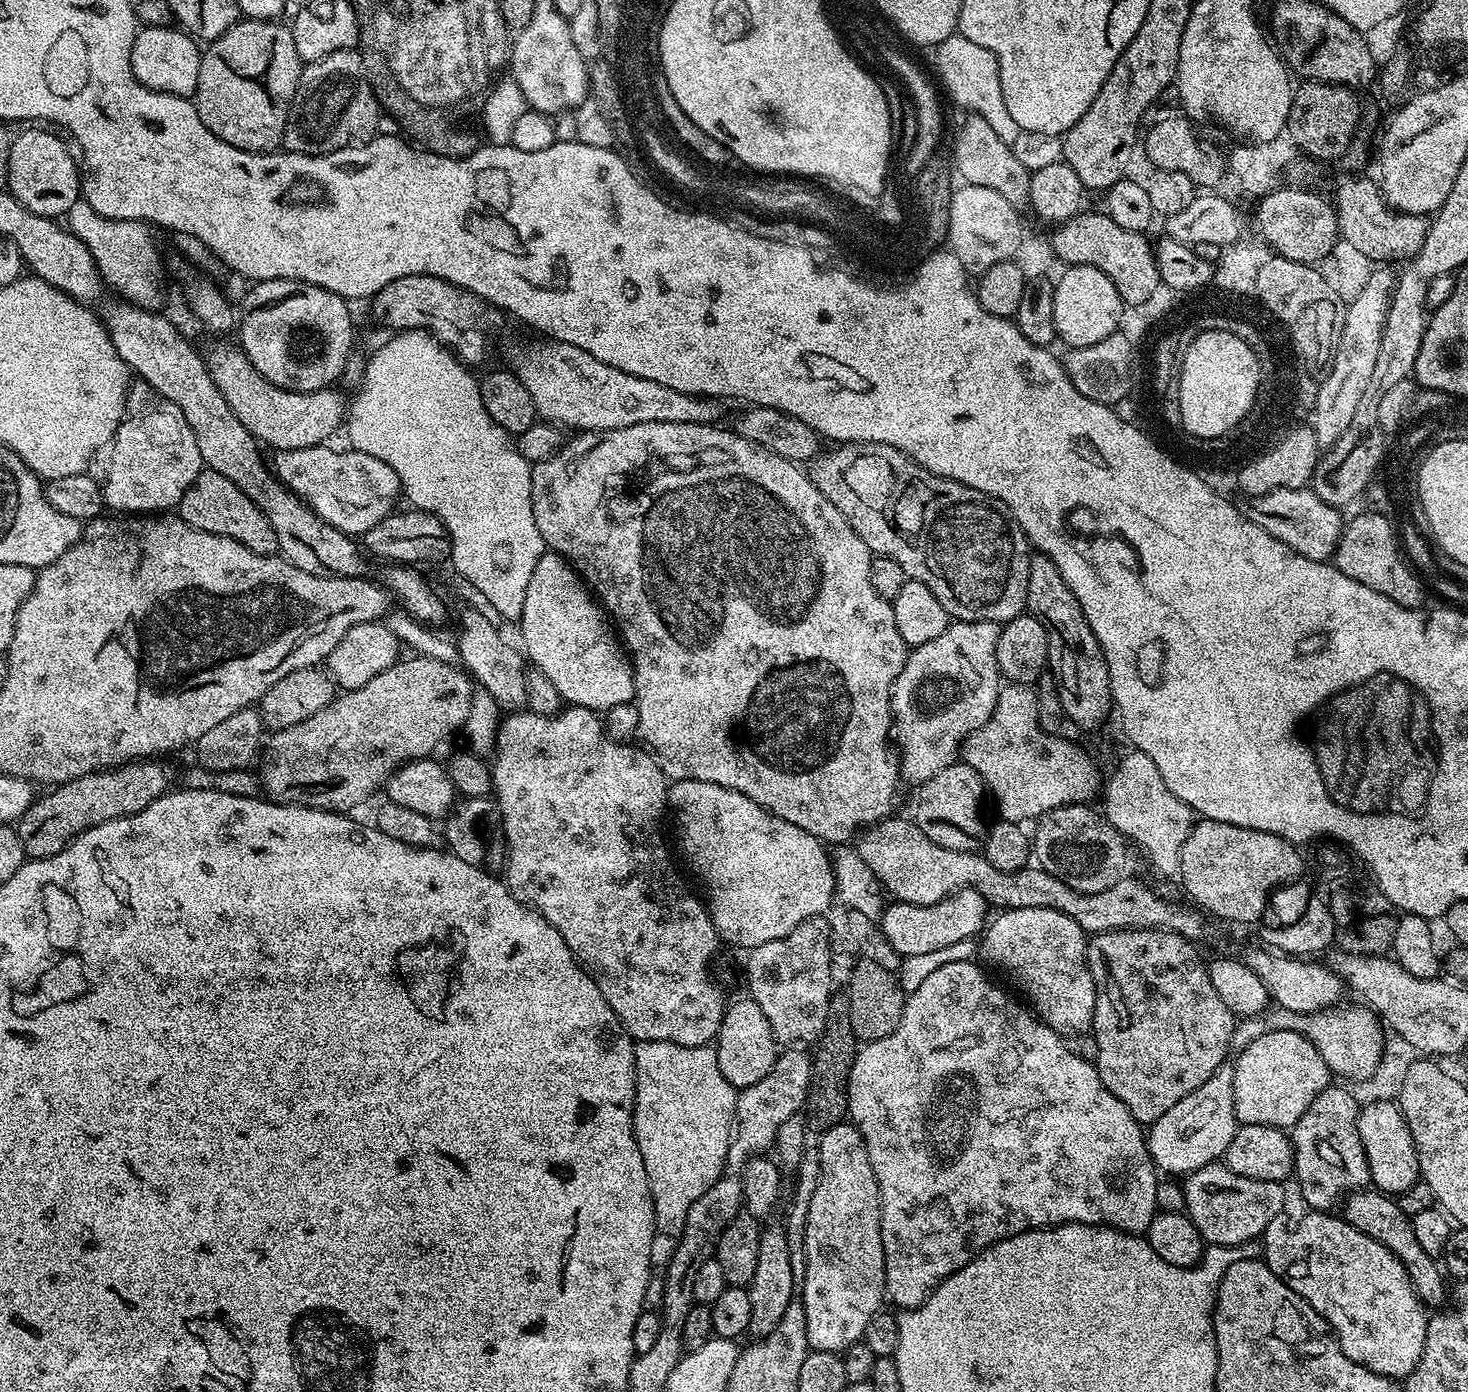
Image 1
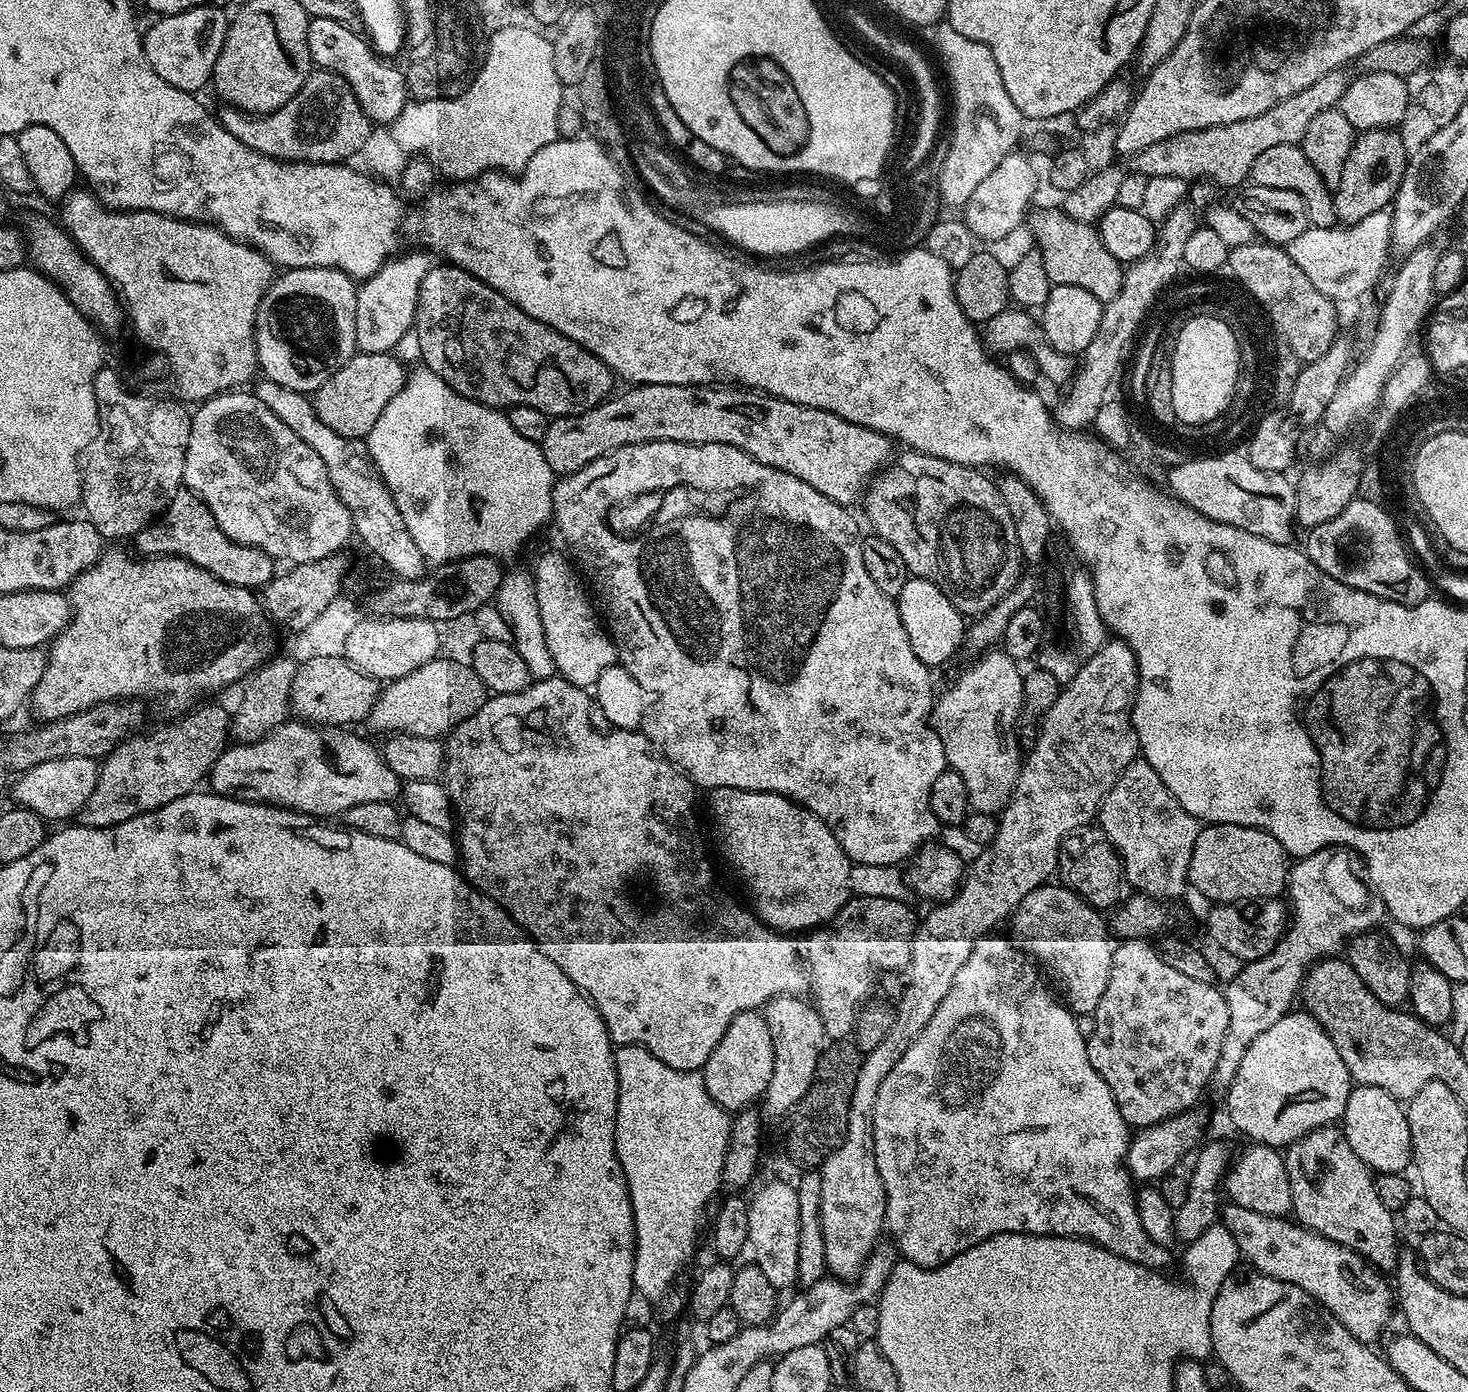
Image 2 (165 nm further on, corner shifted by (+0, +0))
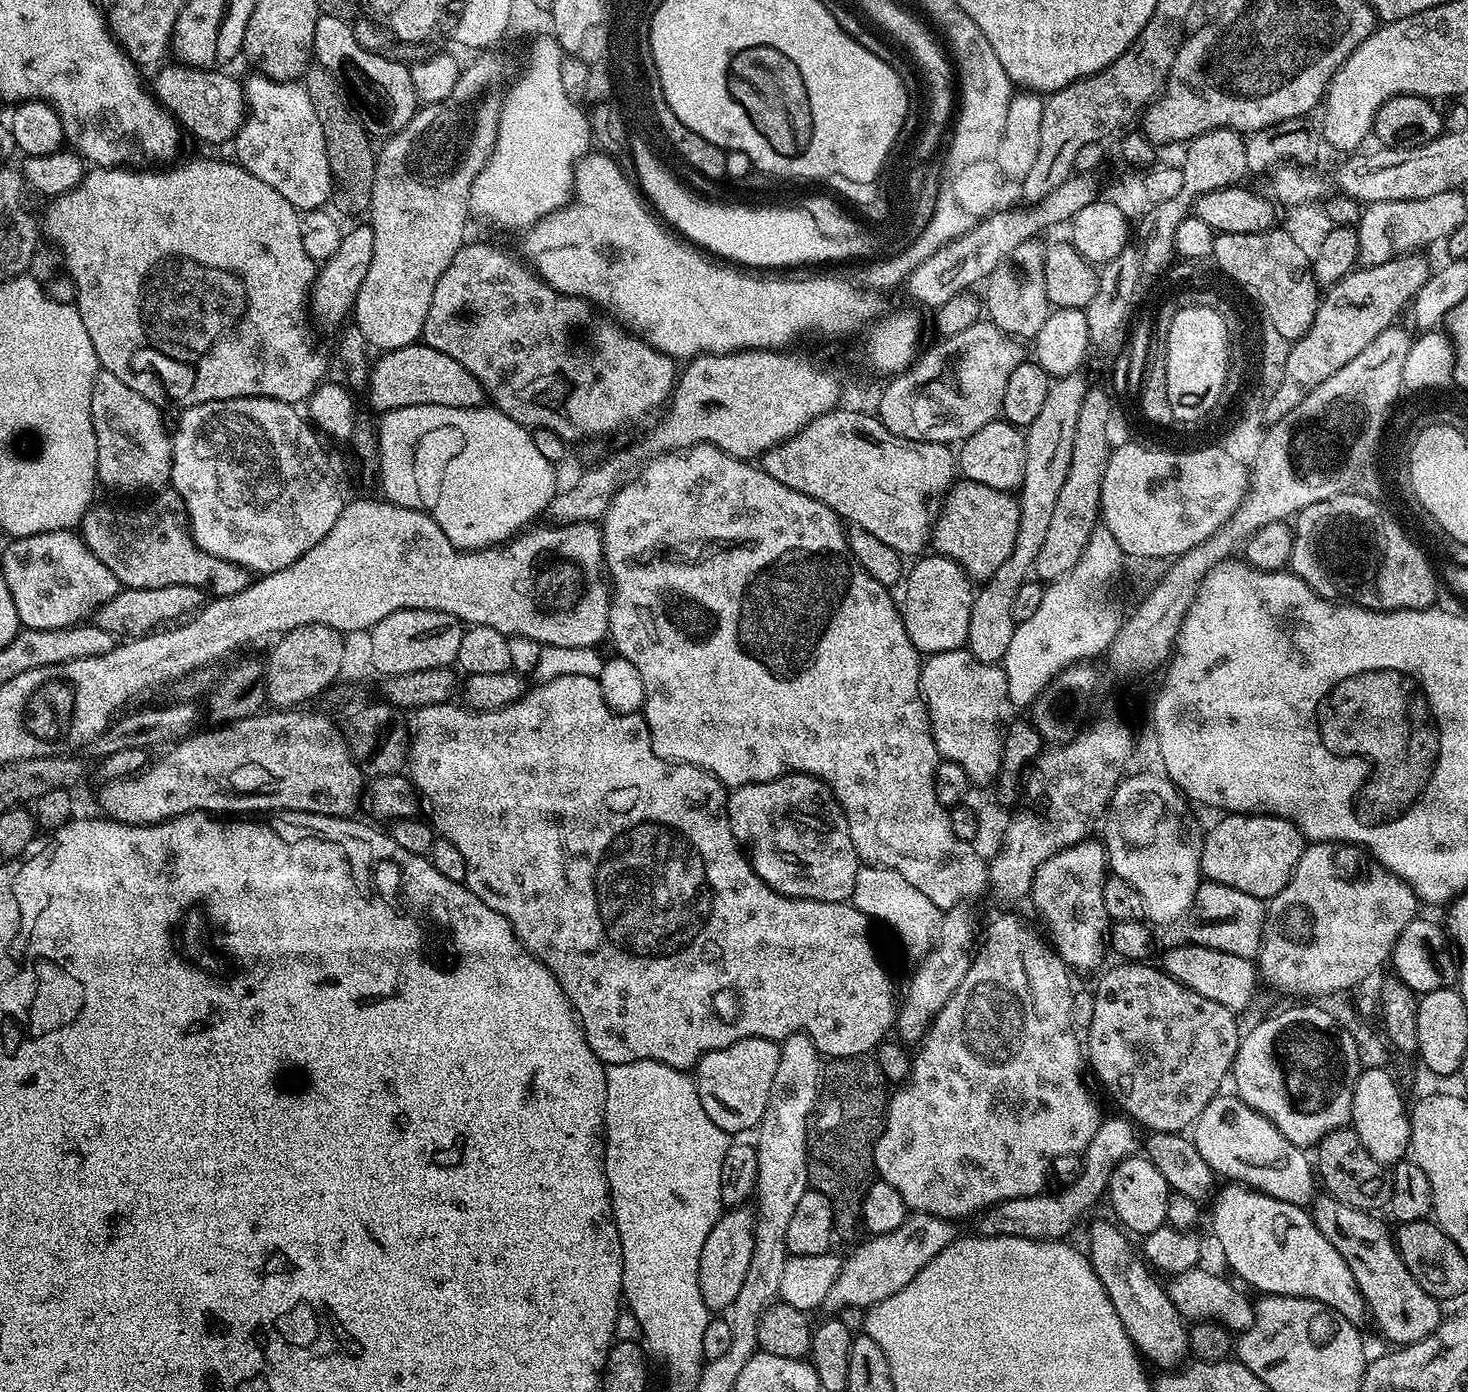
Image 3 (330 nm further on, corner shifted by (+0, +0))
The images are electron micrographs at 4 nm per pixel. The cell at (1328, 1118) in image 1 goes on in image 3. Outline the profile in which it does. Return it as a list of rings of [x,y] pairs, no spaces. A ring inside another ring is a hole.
[[[1327,1194],[1315,1197],[1310,1215],[1330,1246],[1346,1258],[1346,1266],[1350,1266],[1350,1274],[1354,1274],[1354,1282],[1358,1282],[1358,1290],[1371,1319],[1372,1316],[1376,1319],[1377,1326],[1388,1339],[1393,1340],[1393,1345],[1413,1344],[1435,1330],[1442,1319],[1441,1305],[1426,1294],[1418,1282],[1414,1282],[1410,1270],[1406,1270],[1400,1253],[1396,1251],[1393,1229],[1388,1229],[1379,1220],[1379,1215],[1346,1206],[1346,1202],[1338,1202]]]

